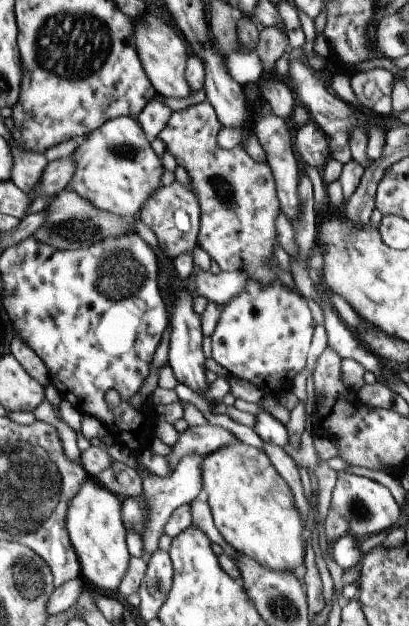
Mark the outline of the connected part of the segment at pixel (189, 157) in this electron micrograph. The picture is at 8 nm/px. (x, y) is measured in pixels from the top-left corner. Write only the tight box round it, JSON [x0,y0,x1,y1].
[157,101,279,287]

